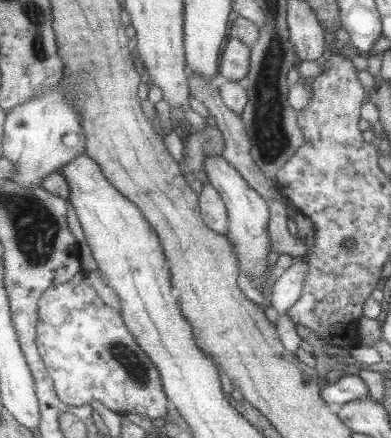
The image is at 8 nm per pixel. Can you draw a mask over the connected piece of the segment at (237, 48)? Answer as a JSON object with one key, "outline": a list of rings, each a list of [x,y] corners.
{"outline":[[[231,37],[222,54],[221,75],[227,80],[241,82],[251,71],[252,48],[239,38]]]}

